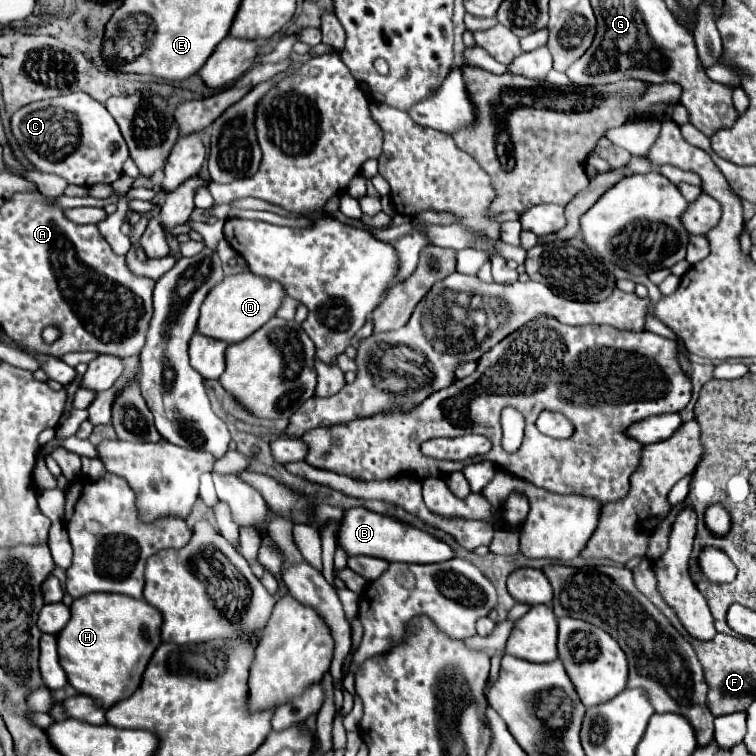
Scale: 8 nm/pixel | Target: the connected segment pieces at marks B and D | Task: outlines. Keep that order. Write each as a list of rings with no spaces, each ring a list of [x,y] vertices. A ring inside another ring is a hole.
[[[352,508],[344,512],[342,524],[340,524],[340,542],[342,548],[348,552],[348,556],[374,556],[374,558],[382,558],[388,562],[416,562],[416,564],[434,564],[434,562],[446,562],[452,560],[456,554],[454,550],[438,540],[436,536],[418,530],[410,524],[404,524],[396,518],[390,516],[382,516],[376,512],[370,512],[366,508]]]
[[[250,270],[226,276],[206,296],[202,310],[200,310],[198,332],[204,336],[210,336],[210,338],[224,340],[228,344],[236,344],[236,342],[248,338],[250,334],[254,334],[258,328],[262,328],[270,318],[274,318],[278,308],[282,306],[284,296],[286,296],[286,292],[280,282],[256,276]]]

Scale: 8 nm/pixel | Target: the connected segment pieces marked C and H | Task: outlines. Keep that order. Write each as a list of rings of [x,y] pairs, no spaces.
[[[86,92],[56,96],[20,108],[12,116],[12,132],[24,156],[40,172],[58,174],[76,186],[112,184],[122,176],[122,164],[130,156],[116,120]]]
[[[94,592],[72,602],[72,618],[58,634],[60,666],[66,670],[68,682],[78,694],[98,698],[110,708],[118,700],[136,692],[142,674],[158,648],[162,614],[146,600],[136,600],[122,594]]]

